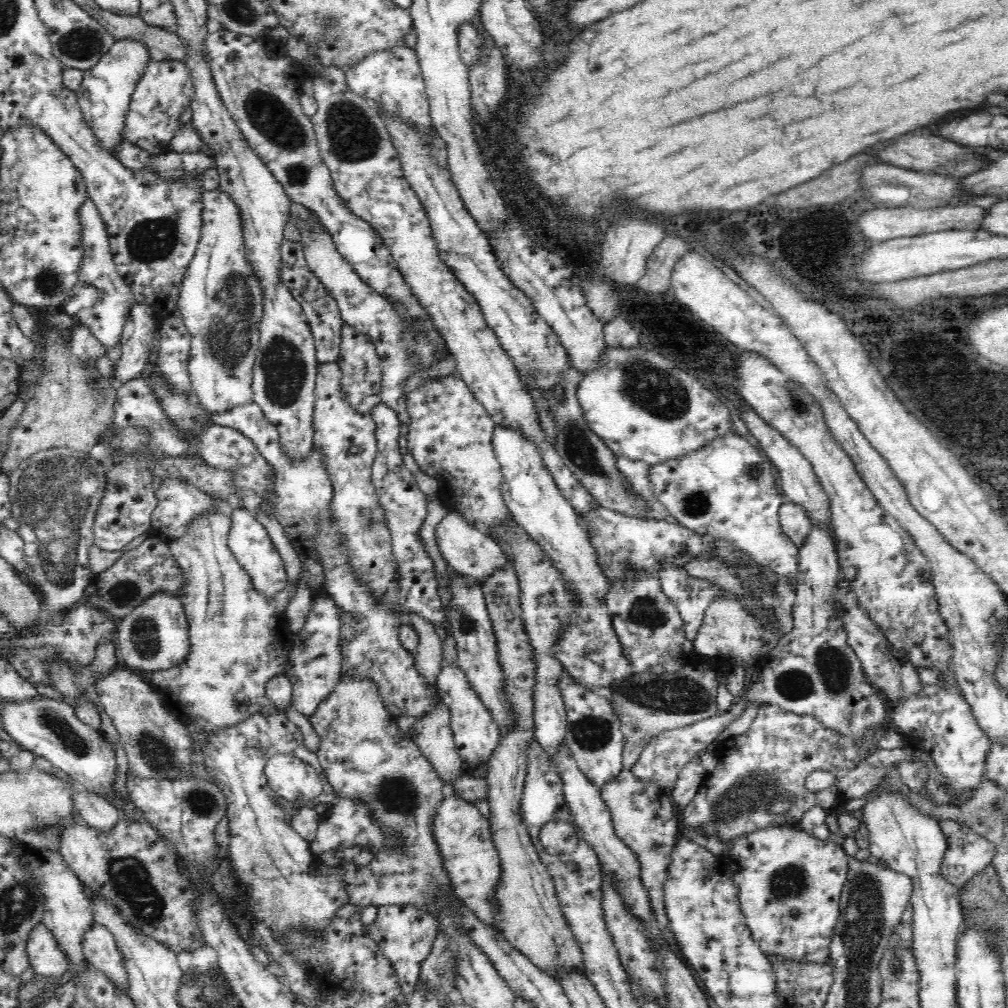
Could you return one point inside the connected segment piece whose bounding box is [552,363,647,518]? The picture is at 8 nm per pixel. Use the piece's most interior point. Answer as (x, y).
(592, 462)

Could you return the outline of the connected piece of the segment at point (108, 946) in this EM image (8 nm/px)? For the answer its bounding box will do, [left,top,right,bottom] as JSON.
[82,925,130,996]

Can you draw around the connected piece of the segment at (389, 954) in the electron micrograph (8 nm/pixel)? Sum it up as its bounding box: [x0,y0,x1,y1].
[368,903,439,999]

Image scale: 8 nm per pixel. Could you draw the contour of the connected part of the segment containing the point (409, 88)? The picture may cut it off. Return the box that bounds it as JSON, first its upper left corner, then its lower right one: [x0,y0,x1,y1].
[345,43,434,134]

